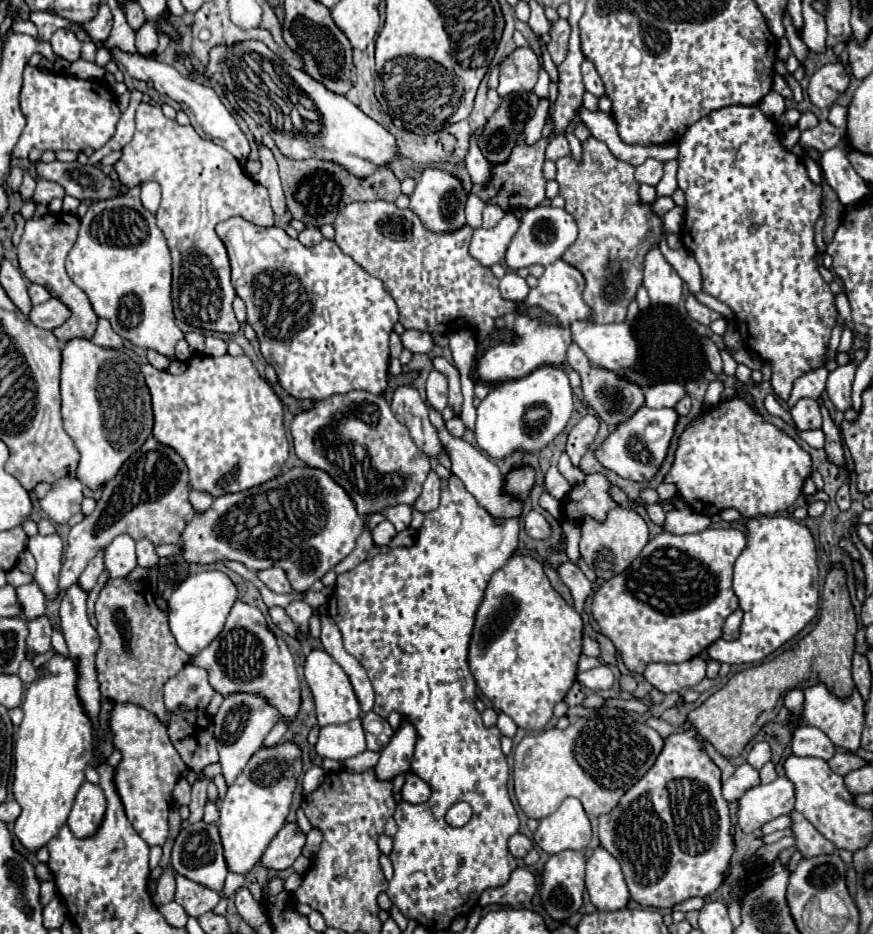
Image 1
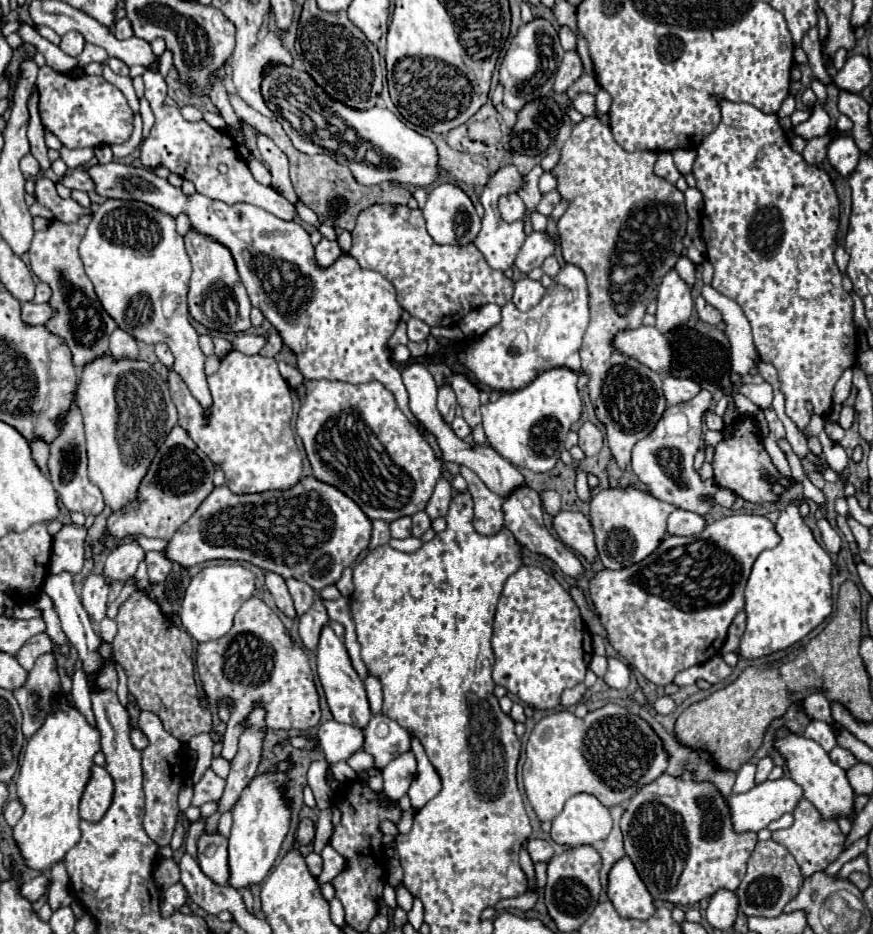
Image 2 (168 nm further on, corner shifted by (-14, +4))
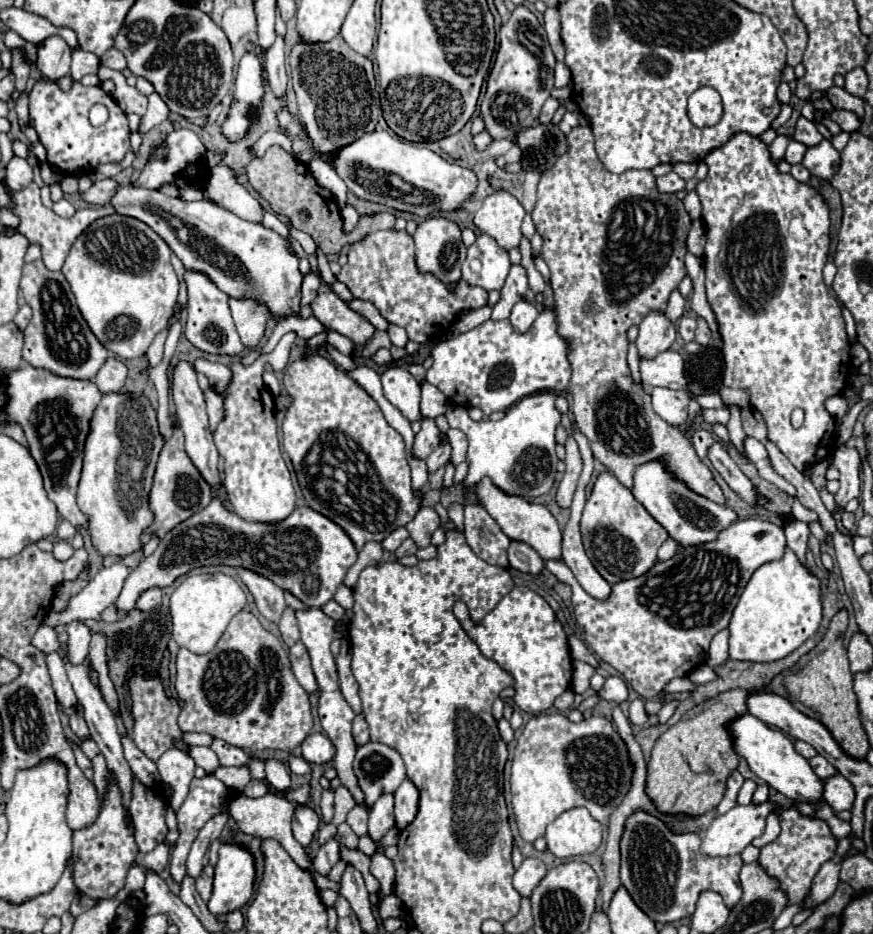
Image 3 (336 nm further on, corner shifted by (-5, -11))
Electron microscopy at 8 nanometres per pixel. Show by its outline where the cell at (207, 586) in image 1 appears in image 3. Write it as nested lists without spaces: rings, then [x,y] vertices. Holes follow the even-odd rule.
[[[196,574],[188,576],[170,596],[172,614],[172,638],[180,648],[188,648],[194,654],[210,652],[232,616],[246,606],[246,594],[238,582],[226,574]]]

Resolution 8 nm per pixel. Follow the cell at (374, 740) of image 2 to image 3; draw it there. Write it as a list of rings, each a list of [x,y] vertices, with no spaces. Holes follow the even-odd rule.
[[[368,742],[358,746],[354,772],[360,788],[366,792],[366,804],[374,804],[382,794],[394,792],[406,778],[402,756],[380,742]]]

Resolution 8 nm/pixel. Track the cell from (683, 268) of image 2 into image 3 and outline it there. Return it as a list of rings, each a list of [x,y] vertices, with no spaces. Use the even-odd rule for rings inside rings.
[[[674,290],[670,294],[670,300],[668,300],[668,308],[666,308],[666,316],[670,316],[670,320],[678,322],[684,314],[684,308],[686,308],[686,298],[680,294],[680,290]]]

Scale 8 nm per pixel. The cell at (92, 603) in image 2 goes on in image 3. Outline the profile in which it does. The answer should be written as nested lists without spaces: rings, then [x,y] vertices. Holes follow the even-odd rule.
[[[74,620],[66,626],[68,636],[70,636],[70,662],[80,664],[88,656],[88,646],[90,646],[90,628],[82,620]]]

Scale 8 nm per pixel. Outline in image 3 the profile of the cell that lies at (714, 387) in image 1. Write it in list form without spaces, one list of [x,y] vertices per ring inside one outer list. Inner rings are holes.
[[[654,388],[652,390],[652,408],[654,412],[664,418],[668,424],[678,426],[688,416],[688,402],[690,396],[684,390],[670,390],[670,388]]]

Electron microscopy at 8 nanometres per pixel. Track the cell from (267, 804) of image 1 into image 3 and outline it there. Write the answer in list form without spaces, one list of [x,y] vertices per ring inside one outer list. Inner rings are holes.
[[[222,842],[208,910],[216,916],[224,916],[242,908],[254,894],[254,878],[256,866],[252,852],[242,844]]]

